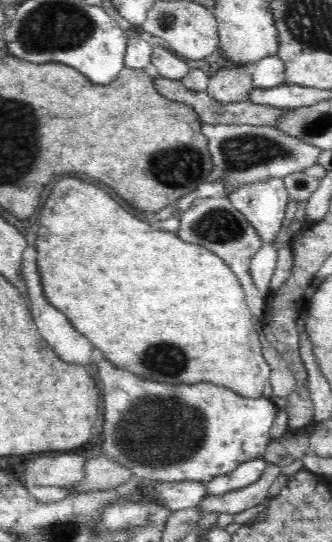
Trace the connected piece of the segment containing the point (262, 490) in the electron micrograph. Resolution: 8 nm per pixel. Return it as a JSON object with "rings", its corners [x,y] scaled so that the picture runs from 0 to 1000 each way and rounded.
{"rings":[[[804,856],[777,887],[666,915],[620,915],[593,934],[596,941],[608,946],[684,946],[705,952],[714,946],[783,932],[807,917],[819,891],[843,875],[846,862],[837,856]]]}

